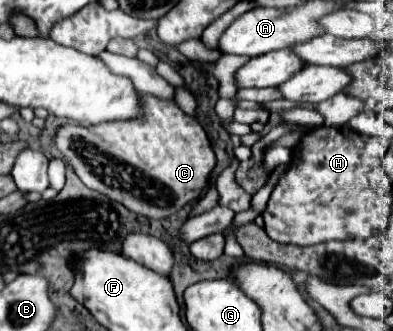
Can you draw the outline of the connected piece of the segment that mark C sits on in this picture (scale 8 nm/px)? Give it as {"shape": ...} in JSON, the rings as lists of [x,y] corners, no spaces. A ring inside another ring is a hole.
{"shape":[[[139,94],[139,104],[141,116],[133,120],[101,122],[89,128],[75,128],[75,124],[63,124],[55,132],[53,142],[55,148],[61,152],[63,160],[67,160],[67,164],[83,180],[85,186],[109,196],[111,200],[121,202],[135,214],[143,214],[147,218],[167,218],[179,208],[183,208],[187,202],[199,198],[201,190],[207,186],[209,172],[215,166],[215,154],[199,122],[187,116],[173,100]]]}

